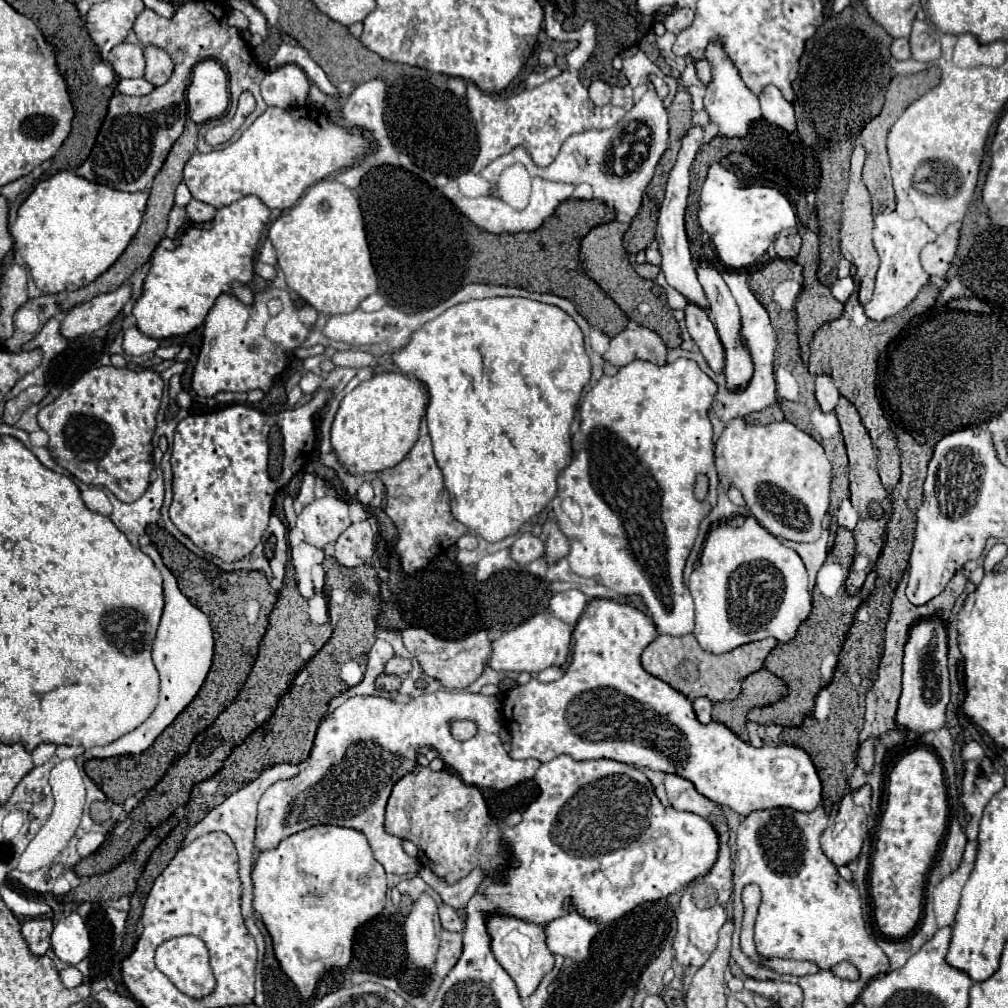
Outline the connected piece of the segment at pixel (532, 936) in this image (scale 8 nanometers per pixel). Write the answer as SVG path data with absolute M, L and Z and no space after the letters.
M490 916L488 930L492 936L492 952L500 966L512 976L518 986L522 998L528 998L540 984L542 976L552 970L554 958L544 942L544 926L524 922L518 918L504 918L504 916Z

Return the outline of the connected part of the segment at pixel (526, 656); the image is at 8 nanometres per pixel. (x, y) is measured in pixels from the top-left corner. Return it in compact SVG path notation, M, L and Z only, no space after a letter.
M536 614L528 622L516 626L514 630L502 634L500 638L492 640L492 658L490 668L494 670L512 670L512 672L530 672L538 674L550 666L564 666L570 654L570 640L572 640L572 626L564 624L560 618L548 614Z

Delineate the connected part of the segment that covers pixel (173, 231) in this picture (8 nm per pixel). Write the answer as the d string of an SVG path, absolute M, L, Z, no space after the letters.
M174 206L169 214L166 236L175 239L184 226L186 226L185 207Z

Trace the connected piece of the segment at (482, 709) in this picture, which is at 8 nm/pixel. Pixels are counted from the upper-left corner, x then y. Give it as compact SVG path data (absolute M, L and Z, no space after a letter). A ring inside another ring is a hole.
M440 690L434 694L422 694L418 698L412 698L406 704L382 698L382 696L354 696L346 700L342 706L338 706L332 714L328 714L316 732L314 748L304 762L300 774L290 780L282 780L272 784L258 804L258 826L256 826L256 844L258 850L270 850L276 848L284 838L290 834L296 834L300 830L306 830L316 824L334 824L344 828L354 828L358 832L364 832L376 860L384 866L386 874L416 874L420 868L420 862L416 858L410 858L404 848L402 840L398 836L390 836L384 832L384 808L388 802L388 796L392 792L392 786L406 774L410 774L416 768L416 758L420 754L420 748L432 746L442 754L442 760L448 768L452 768L466 784L478 786L478 788L492 788L492 790L508 790L516 786L522 780L534 778L540 762L538 760L512 760L508 752L502 748L498 730L502 726L502 706L498 696L482 696L482 694L470 694L470 692L452 692L452 690ZM450 720L476 720L478 722L478 734L466 742L458 742L450 736L448 724Z

